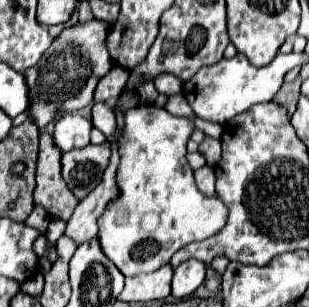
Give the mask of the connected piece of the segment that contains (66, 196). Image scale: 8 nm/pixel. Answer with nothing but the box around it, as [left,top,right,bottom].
[33,133,79,221]

